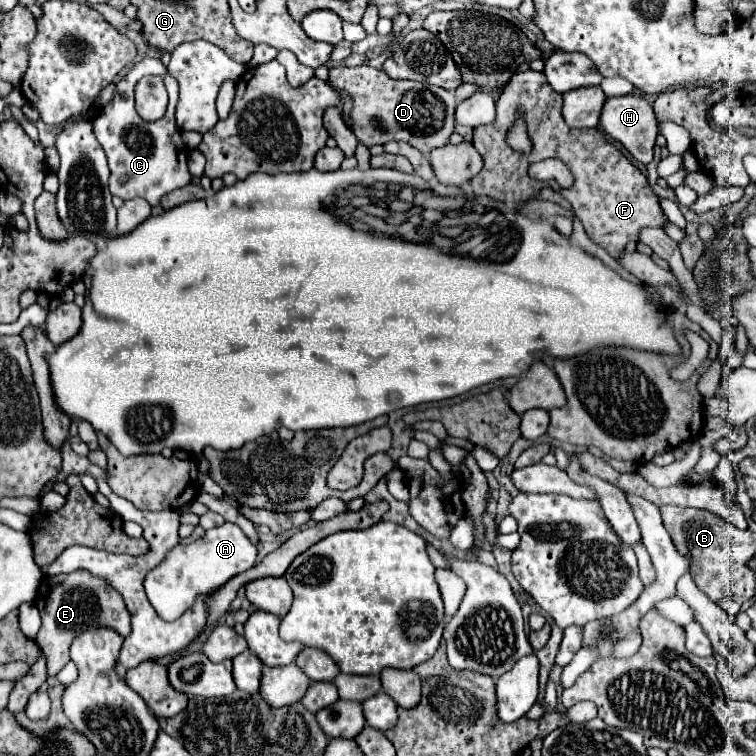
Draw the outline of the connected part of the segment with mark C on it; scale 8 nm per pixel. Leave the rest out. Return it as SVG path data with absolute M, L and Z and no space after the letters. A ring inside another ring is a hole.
M143 59L139 61L125 79L117 83L117 95L109 105L105 105L99 115L93 119L93 133L97 141L101 143L109 169L109 189L113 195L127 199L143 197L149 205L159 205L161 197L165 193L171 193L179 187L185 187L191 181L189 169L187 169L187 145L181 139L181 133L175 125L175 105L179 101L179 83L173 75L167 73L167 67L159 59ZM145 75L157 75L163 79L165 89L169 93L169 105L163 119L147 123L143 121L135 111L135 85Z

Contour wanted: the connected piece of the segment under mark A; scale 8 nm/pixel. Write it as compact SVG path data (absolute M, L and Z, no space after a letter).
M223 523L221 527L209 529L203 539L195 543L177 545L165 561L145 577L145 593L155 607L157 615L165 621L173 621L181 617L193 603L197 595L207 597L207 593L215 591L231 577L251 569L257 561L257 547L245 537L239 525Z

